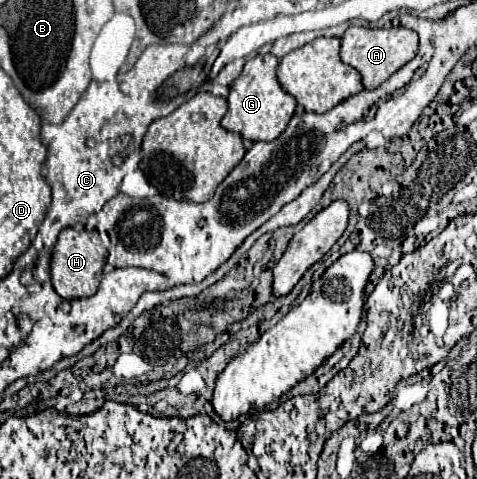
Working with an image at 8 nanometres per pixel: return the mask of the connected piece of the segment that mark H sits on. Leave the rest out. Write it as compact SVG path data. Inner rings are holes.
M77 228L61 230L59 240L53 248L53 258L51 258L51 280L53 280L55 292L65 300L93 296L101 282L105 260L107 260L107 248L103 246L97 230L91 230L91 232L77 230Z

